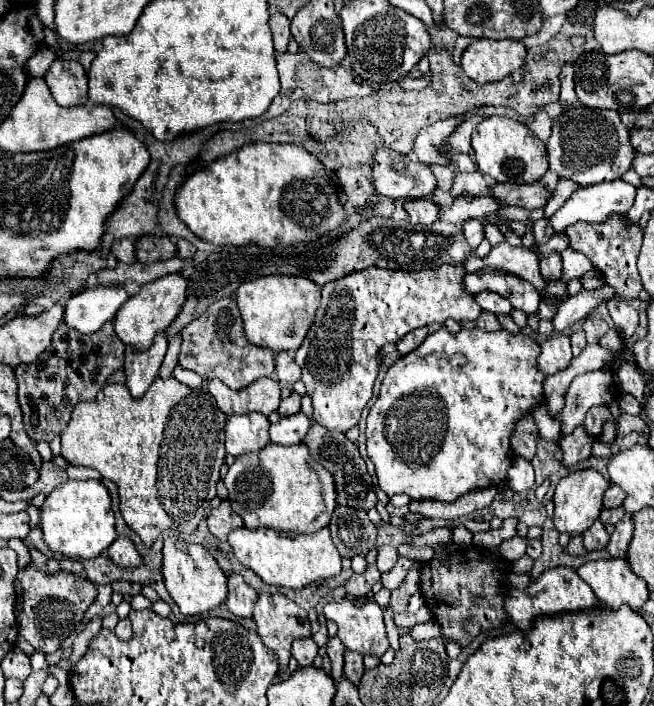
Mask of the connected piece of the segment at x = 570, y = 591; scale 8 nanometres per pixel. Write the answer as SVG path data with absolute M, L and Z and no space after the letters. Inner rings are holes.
M563 566L545 570L539 578L533 578L525 590L511 588L511 590L503 592L503 610L509 616L511 624L517 626L519 630L527 630L537 616L551 616L551 614L561 614L561 612L575 612L575 610L593 608L597 604L599 604L599 600L595 600L595 594L577 576L577 572L571 570L571 568L563 568Z

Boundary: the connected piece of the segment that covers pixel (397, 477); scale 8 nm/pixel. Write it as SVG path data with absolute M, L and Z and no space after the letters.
M441 328L433 334L429 334L425 338L425 342L415 348L415 352L401 356L393 366L389 366L385 380L381 382L381 390L379 390L379 398L375 400L369 416L367 416L367 456L371 458L371 462L375 464L375 474L379 480L379 488L387 494L407 494L411 496L411 500L439 500L439 502L455 502L461 496L475 492L475 490L483 490L483 488L491 488L491 486L499 486L507 482L507 470L513 464L513 450L511 450L511 436L515 430L515 424L533 412L533 408L537 408L539 404L543 404L543 372L539 370L537 358L541 354L541 346L527 334L517 332L511 334L505 328L499 328L497 332L487 332L487 330L479 330L479 328L461 328L457 334L451 334L447 328Z

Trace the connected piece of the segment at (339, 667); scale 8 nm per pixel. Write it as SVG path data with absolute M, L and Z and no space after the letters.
M335 636L335 638L329 638L327 642L327 654L333 662L333 670L331 670L331 676L335 682L341 680L343 676L343 652L345 652L345 646L341 644L341 640Z

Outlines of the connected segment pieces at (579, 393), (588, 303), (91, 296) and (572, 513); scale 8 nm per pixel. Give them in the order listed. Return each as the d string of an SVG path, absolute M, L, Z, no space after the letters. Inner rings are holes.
M598 370L577 376L565 394L565 406L561 416L563 434L573 432L585 420L585 414L591 407L611 404L611 386L611 372Z
M607 284L601 286L601 288L597 288L597 290L579 290L575 296L571 296L565 302L559 304L557 314L553 318L555 330L561 332L567 326L571 326L571 324L587 318L599 304L605 304L611 298L615 298L615 292Z
M123 286L87 288L67 302L63 322L83 334L95 334L105 322L115 320L127 300L129 294Z
M593 468L575 470L575 472L567 474L565 478L561 478L561 482L557 484L555 496L553 496L553 504L555 504L553 522L555 522L555 528L559 532L567 532L571 536L583 534L599 518L599 514L603 510L603 494L609 488L609 484L611 482L607 478L603 478Z

